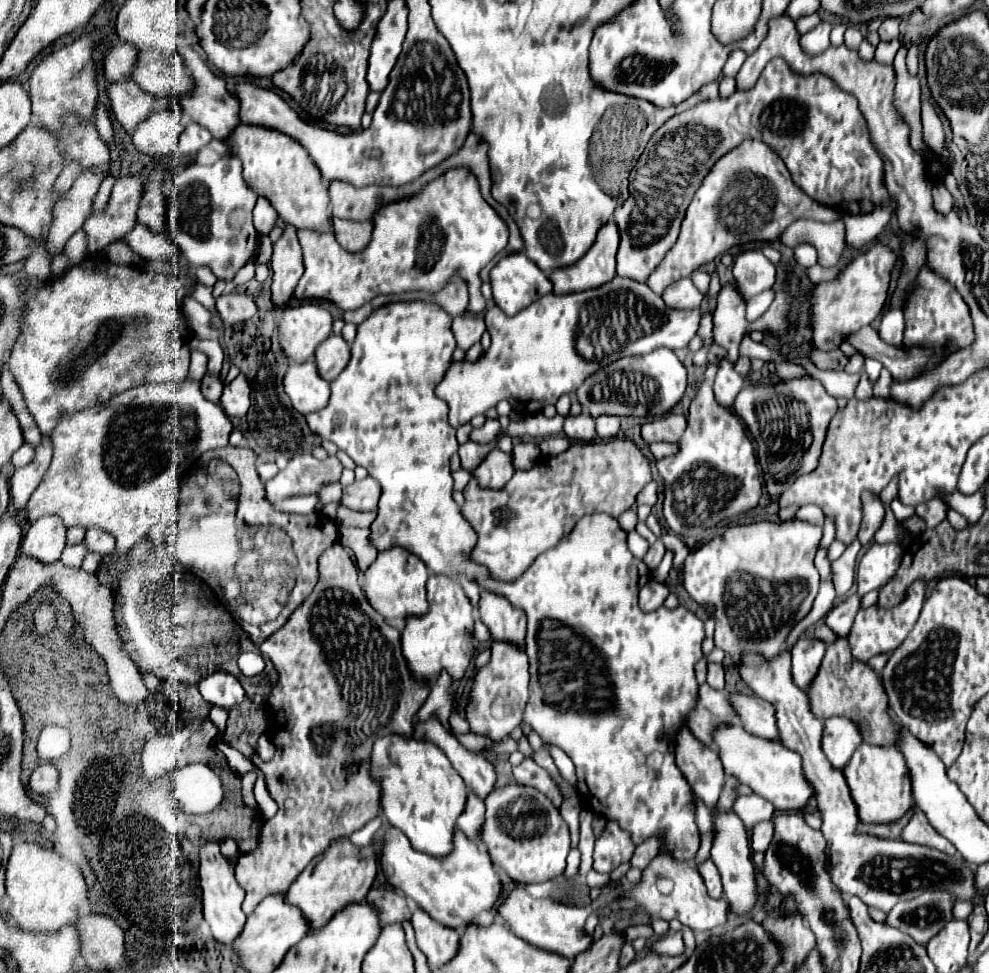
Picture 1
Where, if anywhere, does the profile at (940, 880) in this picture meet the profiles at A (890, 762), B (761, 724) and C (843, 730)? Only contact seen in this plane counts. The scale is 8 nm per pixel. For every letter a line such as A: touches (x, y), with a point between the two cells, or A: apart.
A: touches (850, 795)
B: touches (774, 708)
C: touches (824, 751)

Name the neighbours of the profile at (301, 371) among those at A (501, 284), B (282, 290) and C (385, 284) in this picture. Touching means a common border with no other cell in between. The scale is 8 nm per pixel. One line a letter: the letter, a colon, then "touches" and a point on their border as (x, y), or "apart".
A: apart
B: apart
C: apart

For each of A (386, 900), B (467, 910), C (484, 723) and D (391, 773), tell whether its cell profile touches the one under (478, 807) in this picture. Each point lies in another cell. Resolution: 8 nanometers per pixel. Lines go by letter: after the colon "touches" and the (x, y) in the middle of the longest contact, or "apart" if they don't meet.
A: apart
B: touches (467, 836)
C: apart
D: touches (463, 810)

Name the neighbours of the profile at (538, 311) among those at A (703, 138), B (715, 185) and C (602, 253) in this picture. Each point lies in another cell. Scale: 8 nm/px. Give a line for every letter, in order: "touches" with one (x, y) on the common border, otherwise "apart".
A: touches (630, 278)
B: touches (652, 289)
C: touches (583, 290)

